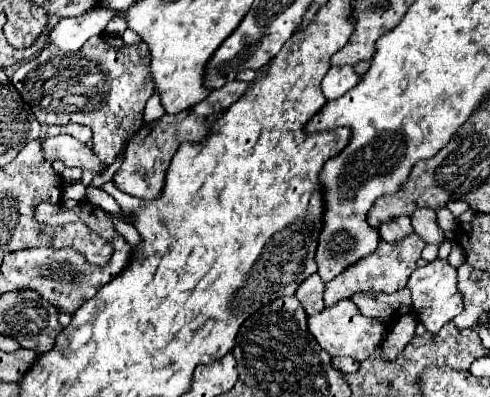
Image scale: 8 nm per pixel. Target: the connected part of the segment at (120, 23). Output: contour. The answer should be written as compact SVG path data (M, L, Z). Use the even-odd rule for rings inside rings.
M114 17L114 19L108 23L105 31L108 33L108 35L121 36L126 29L127 25L126 21L124 21L124 18Z

